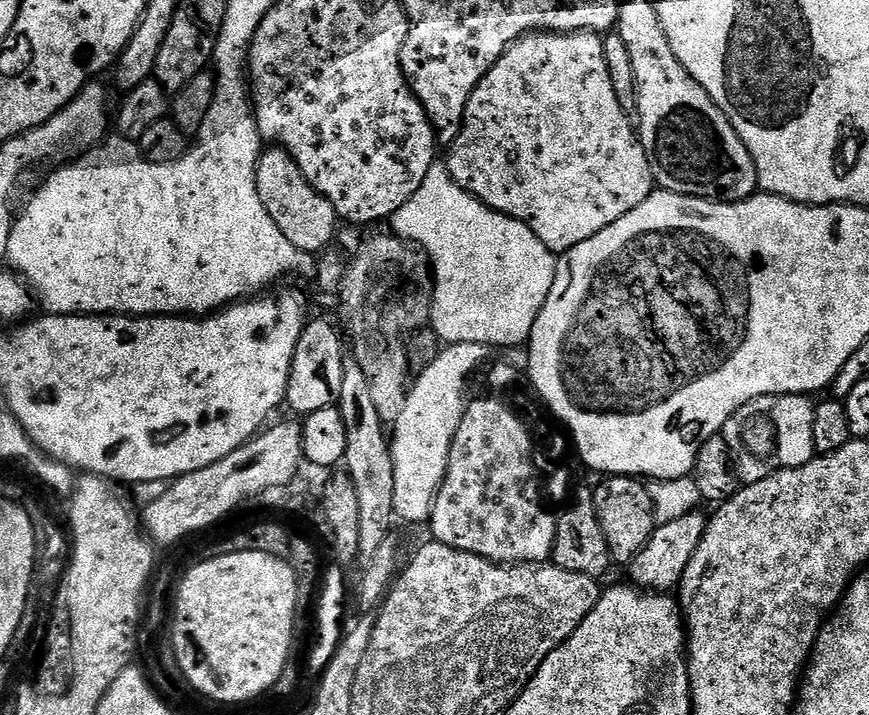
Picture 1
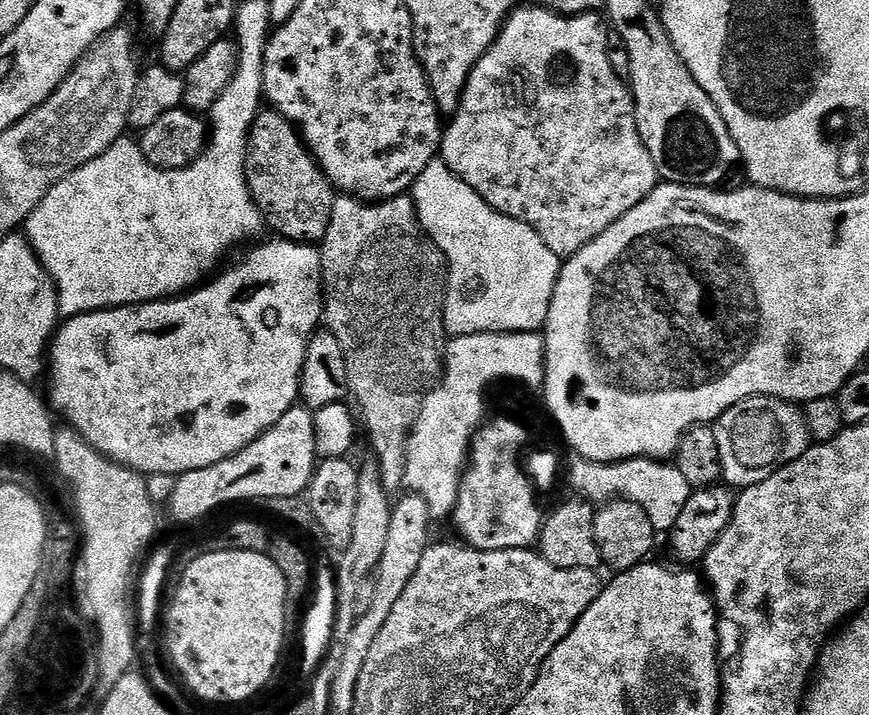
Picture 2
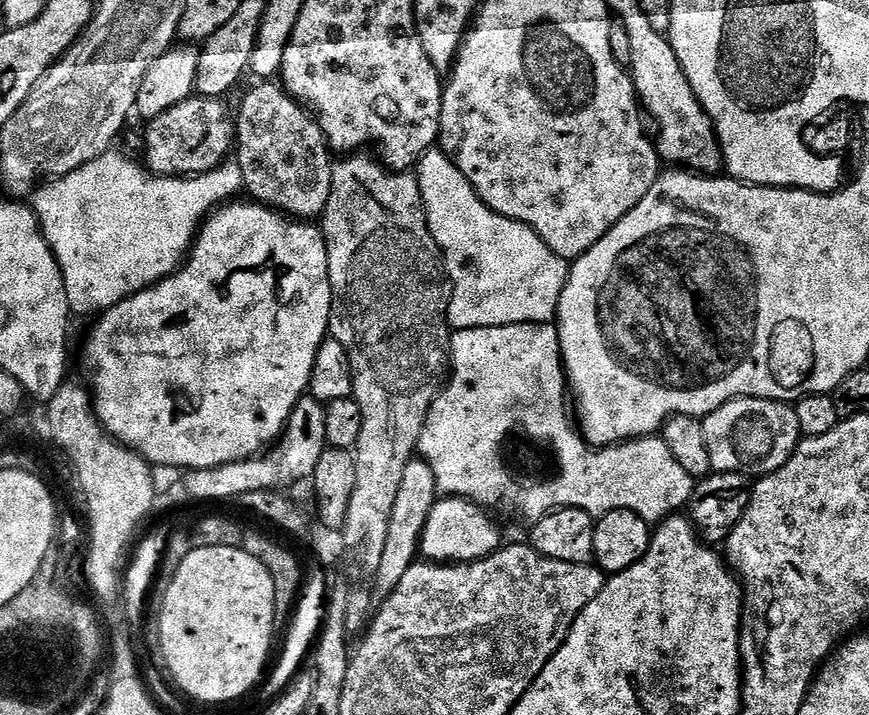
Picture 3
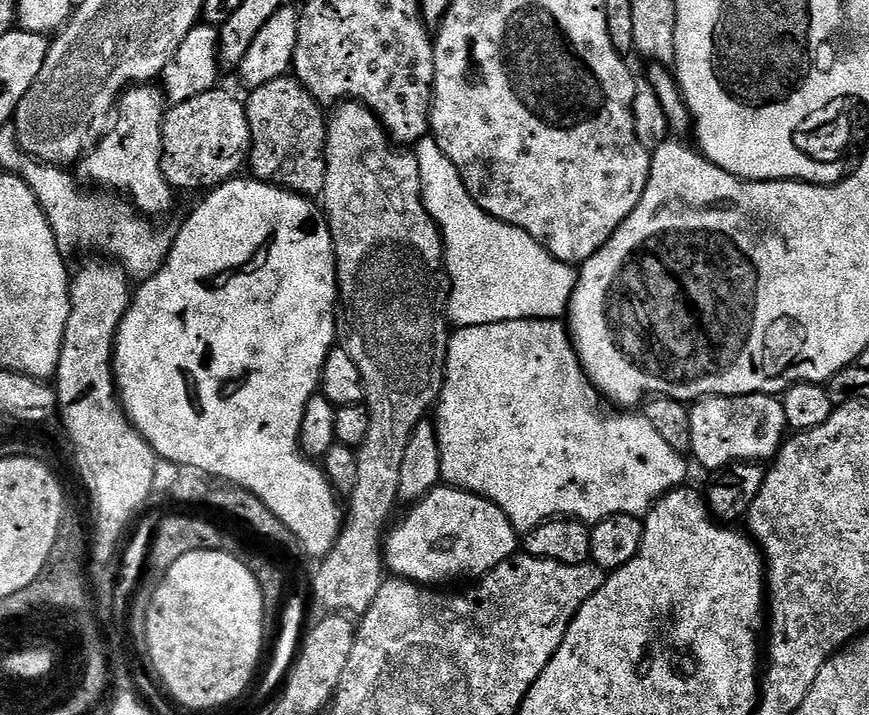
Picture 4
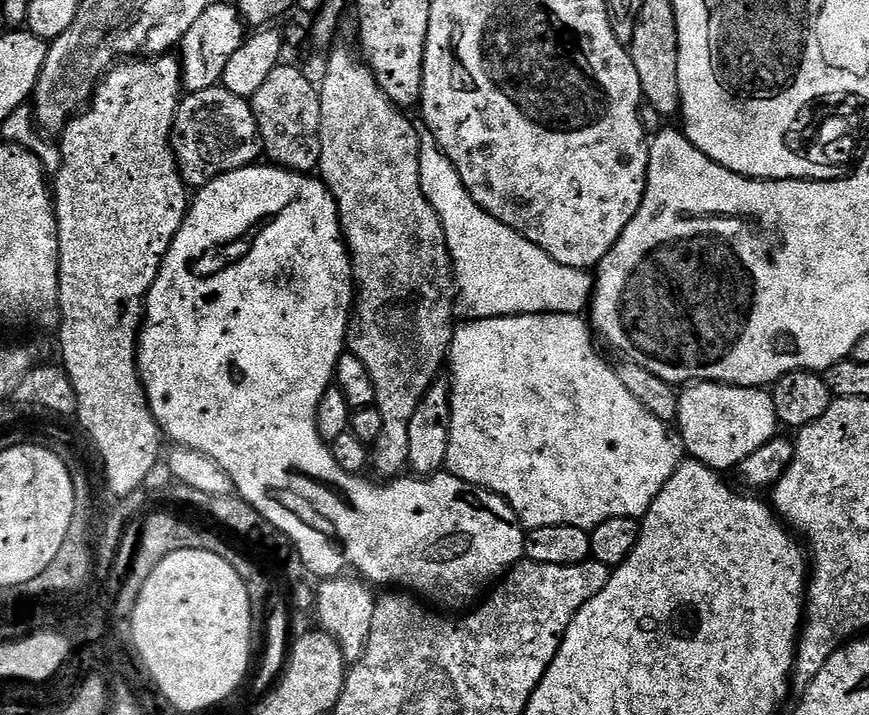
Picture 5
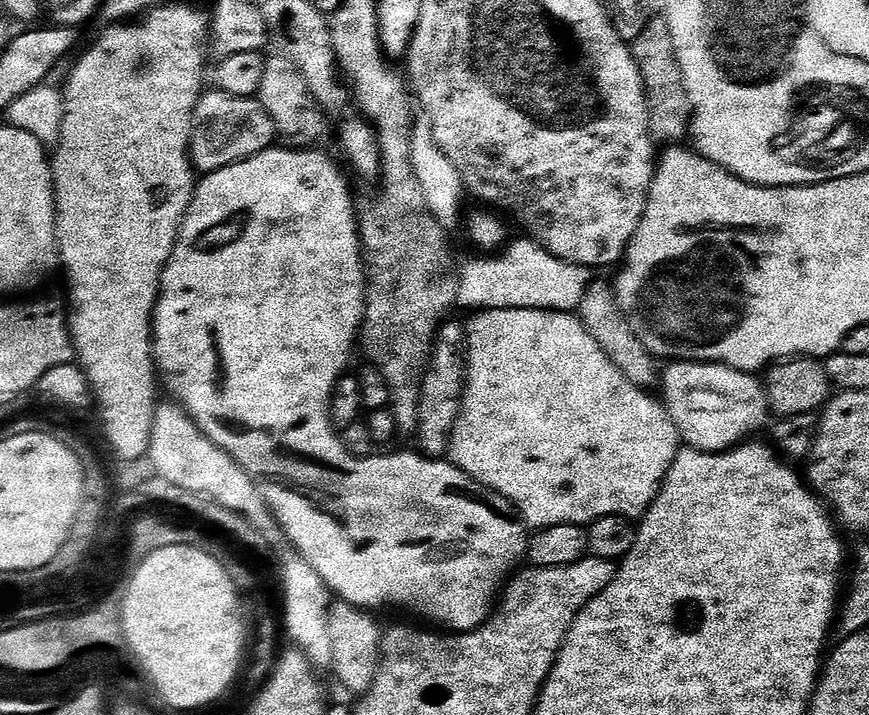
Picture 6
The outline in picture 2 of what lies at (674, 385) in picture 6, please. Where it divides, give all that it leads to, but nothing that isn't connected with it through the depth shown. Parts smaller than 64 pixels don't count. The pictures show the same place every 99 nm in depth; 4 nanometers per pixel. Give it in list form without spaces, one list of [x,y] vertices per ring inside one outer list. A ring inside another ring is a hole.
[[[751,396],[730,406],[714,422],[715,428],[714,451],[723,483],[736,490],[753,483],[752,472],[763,473],[794,462],[810,446],[803,411],[795,403],[773,396]]]

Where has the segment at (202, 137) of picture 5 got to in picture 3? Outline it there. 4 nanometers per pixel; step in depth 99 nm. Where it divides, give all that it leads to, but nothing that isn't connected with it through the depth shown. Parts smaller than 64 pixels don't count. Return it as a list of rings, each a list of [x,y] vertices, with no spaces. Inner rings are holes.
[[[193,94],[186,102],[147,121],[144,132],[146,167],[153,176],[202,176],[233,155],[236,125],[223,99],[211,100]]]

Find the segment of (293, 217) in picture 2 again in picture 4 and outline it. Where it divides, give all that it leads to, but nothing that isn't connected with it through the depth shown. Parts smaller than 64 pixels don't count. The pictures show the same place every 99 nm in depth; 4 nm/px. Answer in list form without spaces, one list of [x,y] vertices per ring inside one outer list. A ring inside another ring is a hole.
[[[292,74],[279,76],[274,78],[274,82],[266,82],[266,86],[251,89],[249,96],[252,97],[247,97],[246,107],[252,152],[248,156],[247,167],[252,168],[251,175],[264,184],[274,184],[277,188],[285,188],[287,192],[297,192],[299,196],[319,197],[326,182],[324,144],[328,141],[328,122],[325,109]]]

